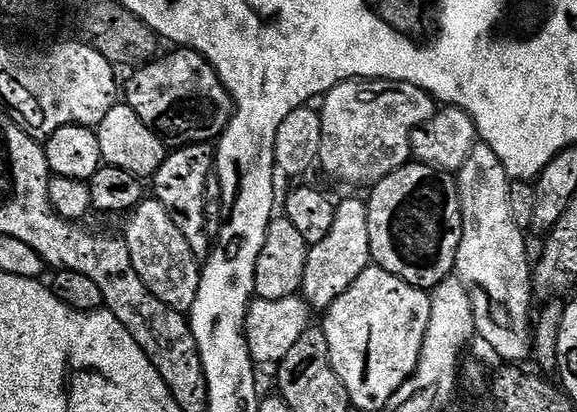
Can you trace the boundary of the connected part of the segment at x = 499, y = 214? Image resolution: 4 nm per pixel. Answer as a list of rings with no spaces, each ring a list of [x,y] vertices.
[[[484,143],[474,145],[471,155],[463,163],[463,167],[456,174],[457,194],[461,204],[461,218],[463,231],[457,252],[455,276],[463,283],[467,295],[471,299],[473,308],[473,328],[476,336],[482,337],[505,363],[521,363],[524,357],[531,353],[531,315],[535,294],[531,280],[531,257],[525,250],[526,234],[515,223],[511,216],[511,195],[509,182],[511,178],[499,163],[495,151],[491,151]]]

